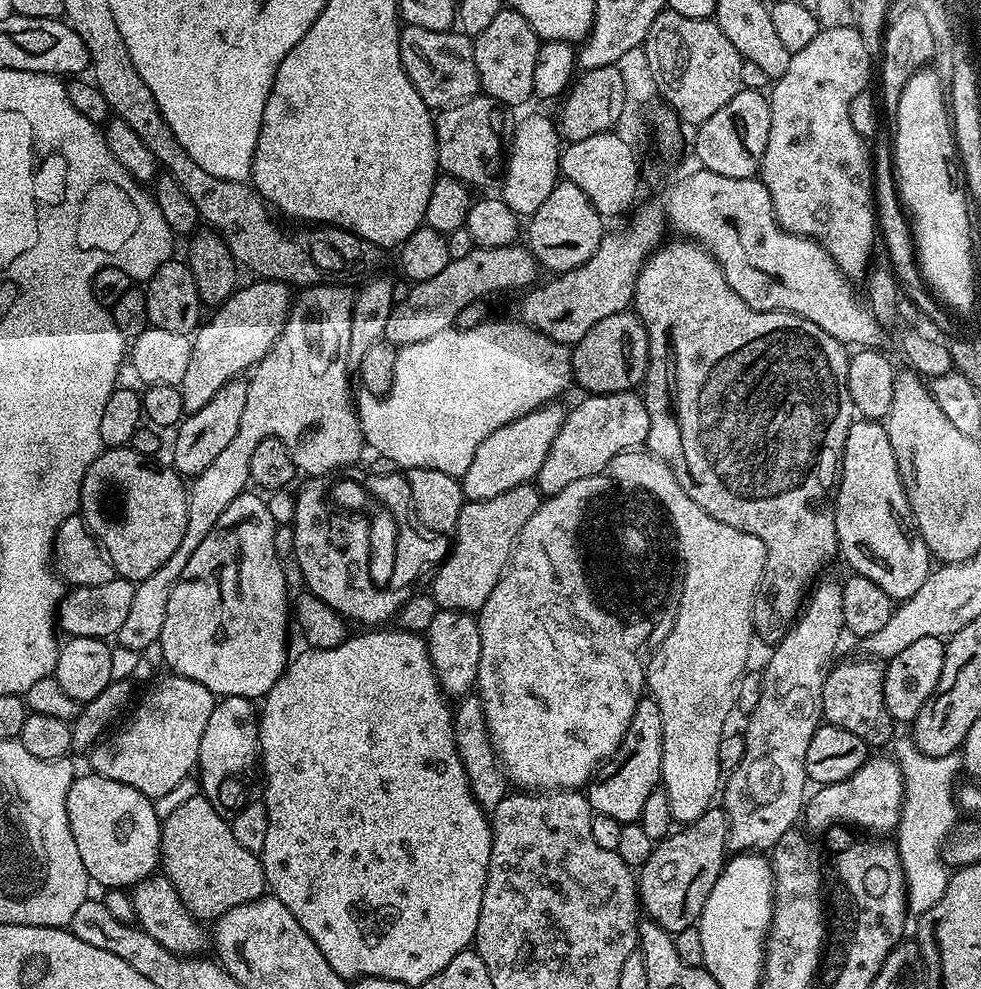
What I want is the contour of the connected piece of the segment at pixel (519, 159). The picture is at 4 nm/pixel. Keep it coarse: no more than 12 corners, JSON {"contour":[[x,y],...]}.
{"contour":[[553,119],[515,125],[500,197],[536,213],[559,183],[562,138]]}

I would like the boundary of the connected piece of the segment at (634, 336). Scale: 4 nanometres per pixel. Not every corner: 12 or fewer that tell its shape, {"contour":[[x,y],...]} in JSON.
{"contour":[[632,310],[594,322],[572,348],[593,396],[639,389],[648,327]]}

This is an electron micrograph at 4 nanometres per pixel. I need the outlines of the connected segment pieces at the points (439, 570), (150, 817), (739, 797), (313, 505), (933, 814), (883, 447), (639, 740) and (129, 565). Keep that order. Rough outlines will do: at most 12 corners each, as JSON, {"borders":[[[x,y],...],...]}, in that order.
{"borders":[[[529,482],[468,500],[430,595],[479,613],[538,510]],[[77,775],[66,796],[82,866],[131,889],[160,864],[161,818],[133,786]],[[822,580],[775,641],[723,781],[729,853],[771,850],[806,803],[806,746],[846,632]],[[308,478],[292,508],[304,588],[353,624],[401,610],[370,578],[369,517]],[[893,739],[904,801],[894,843],[908,911],[946,894],[942,845],[958,823],[959,751]],[[853,419],[840,455],[836,542],[893,602],[926,582],[879,420]],[[641,698],[586,788],[593,813],[635,824],[661,783],[662,714]],[[131,446],[86,470],[79,515],[117,577],[186,534],[188,488]]]}

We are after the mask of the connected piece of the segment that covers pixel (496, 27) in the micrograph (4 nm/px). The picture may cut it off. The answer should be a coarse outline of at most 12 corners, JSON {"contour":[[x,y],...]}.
{"contour":[[505,6],[474,37],[483,95],[533,99],[542,41]]}

